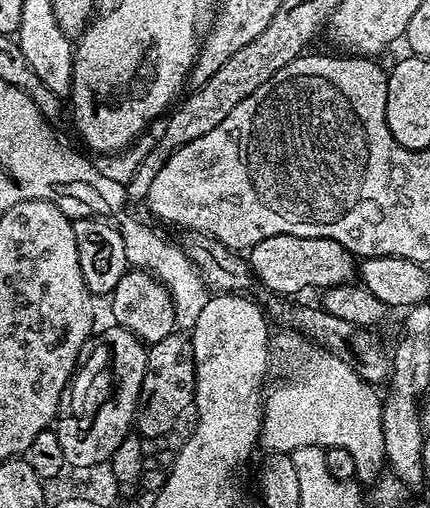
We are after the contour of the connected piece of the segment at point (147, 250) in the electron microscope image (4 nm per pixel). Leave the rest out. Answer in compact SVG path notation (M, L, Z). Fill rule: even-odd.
M125 216L119 220L119 227L123 234L123 242L127 250L127 262L134 269L148 272L150 276L159 281L171 294L173 305L175 306L175 318L177 328L181 330L191 330L199 318L203 306L209 301L211 295L205 279L202 278L196 266L191 262L185 253L184 247L168 244L155 229L154 225L140 224L133 216Z

